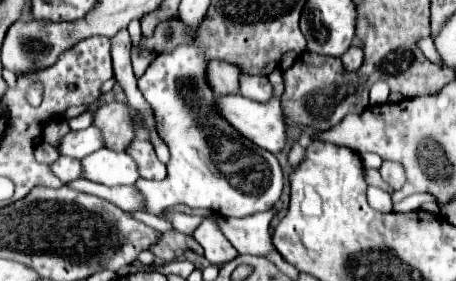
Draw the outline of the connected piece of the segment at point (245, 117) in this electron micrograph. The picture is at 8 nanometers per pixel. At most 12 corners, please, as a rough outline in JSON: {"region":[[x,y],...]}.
{"region":[[280,68],[268,102],[226,94],[216,110],[244,138],[272,154],[286,144]]}

